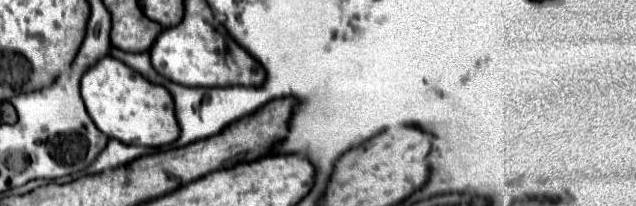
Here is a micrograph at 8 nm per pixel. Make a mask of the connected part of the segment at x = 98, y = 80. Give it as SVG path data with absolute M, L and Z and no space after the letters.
M104 56L82 76L82 98L94 124L110 138L124 144L160 148L174 144L180 136L180 126L174 114L172 94L158 84L148 82L124 62Z

